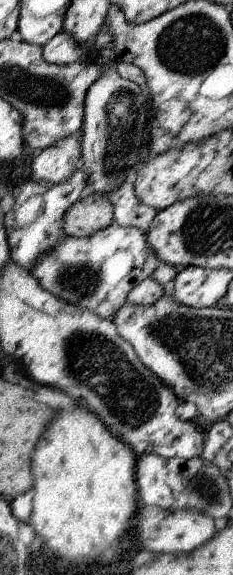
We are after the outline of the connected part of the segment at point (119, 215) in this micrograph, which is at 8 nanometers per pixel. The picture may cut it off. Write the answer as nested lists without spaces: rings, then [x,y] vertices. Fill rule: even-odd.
[[[125,182],[110,197],[114,208],[114,223],[122,227],[135,227],[149,231],[158,214],[155,209],[144,205],[135,193],[134,182]]]

